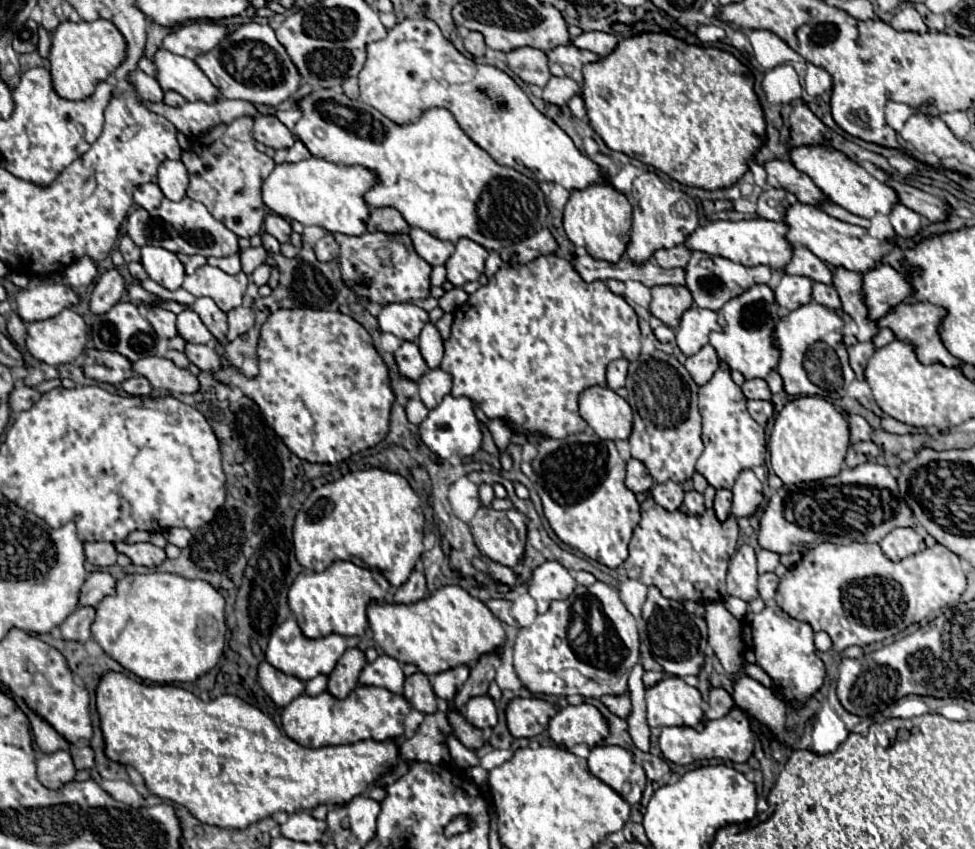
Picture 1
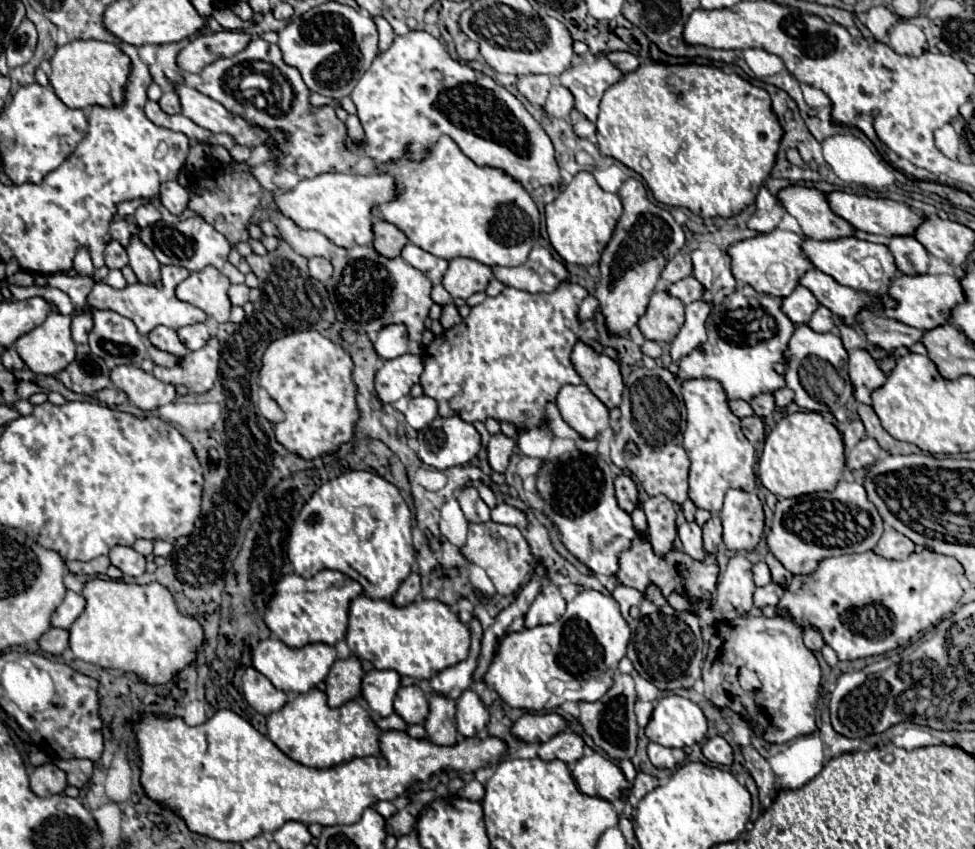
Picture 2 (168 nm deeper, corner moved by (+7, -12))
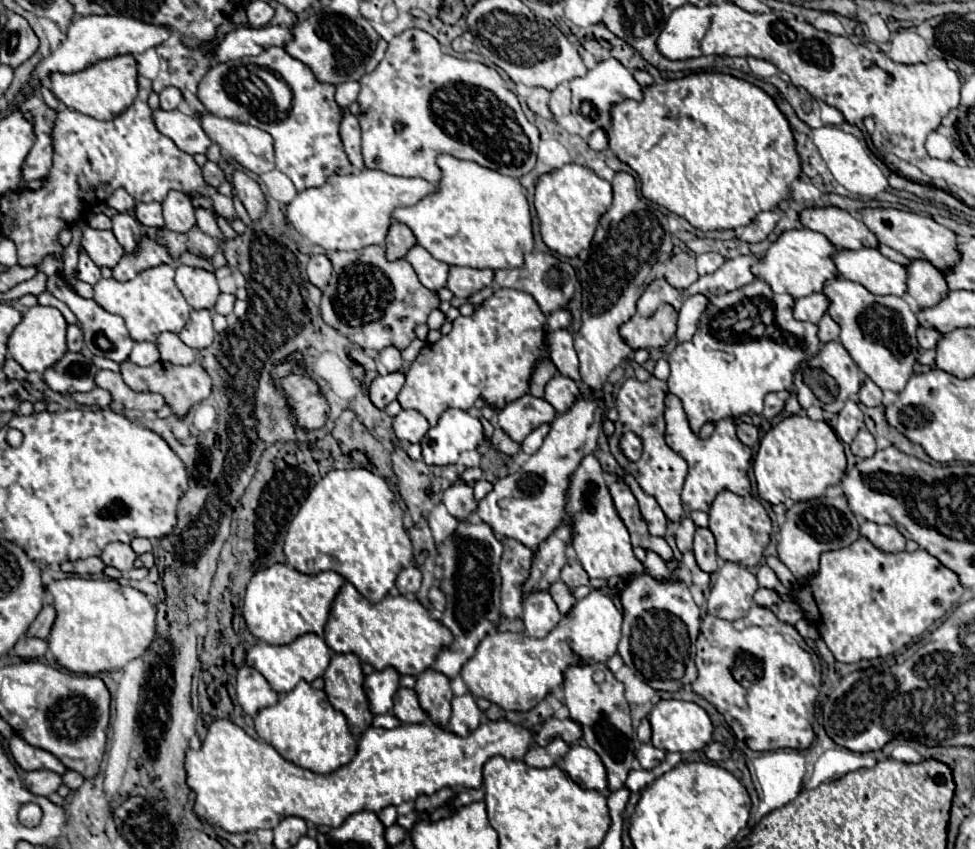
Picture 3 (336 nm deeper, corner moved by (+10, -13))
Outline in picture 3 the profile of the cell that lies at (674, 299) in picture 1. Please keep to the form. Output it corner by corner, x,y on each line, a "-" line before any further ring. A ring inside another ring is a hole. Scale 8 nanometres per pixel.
657,277
655,281
651,281
651,285
637,301
637,313
619,329
619,335
631,349
665,347
675,337
679,309
681,309
681,293
675,287
671,287
663,277

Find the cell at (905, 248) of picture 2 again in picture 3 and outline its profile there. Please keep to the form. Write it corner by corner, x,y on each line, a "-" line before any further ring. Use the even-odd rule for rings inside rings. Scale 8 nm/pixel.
913,261
911,267
907,269
907,275
909,275
907,293
917,301
919,309
935,307
949,293
943,275
931,263

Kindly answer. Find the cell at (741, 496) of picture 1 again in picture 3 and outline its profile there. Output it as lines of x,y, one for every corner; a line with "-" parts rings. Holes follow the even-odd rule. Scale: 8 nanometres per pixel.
721,491
709,509
709,531
715,535
717,555
721,559
743,567
755,567
769,545
773,525
765,507
755,497
741,497
731,491

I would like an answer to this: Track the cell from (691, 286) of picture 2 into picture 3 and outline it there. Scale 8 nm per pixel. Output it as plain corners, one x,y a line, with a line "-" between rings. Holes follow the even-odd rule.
755,255
731,259
723,267
719,267
713,275
699,277
685,293
687,295
701,293
701,295
711,299
711,297
729,293
733,289
739,289
739,287
743,287
743,285
747,285
747,283
751,283
755,279
755,275
751,273
751,267
757,261
759,261
759,257
755,257

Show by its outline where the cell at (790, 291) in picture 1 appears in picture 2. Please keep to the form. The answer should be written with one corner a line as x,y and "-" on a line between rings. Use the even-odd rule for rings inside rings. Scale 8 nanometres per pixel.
796,286
796,290
790,296
782,298
782,312
794,324
806,324
808,318
812,316
812,310
816,310
816,306
818,306
818,300
804,286

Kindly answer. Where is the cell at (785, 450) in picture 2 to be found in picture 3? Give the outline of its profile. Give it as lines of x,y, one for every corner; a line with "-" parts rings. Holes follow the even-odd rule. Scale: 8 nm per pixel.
791,415
761,439
753,471
757,493
767,503
809,501
823,495
827,487
833,487
843,479
845,453
835,431
825,421
811,421
807,415

